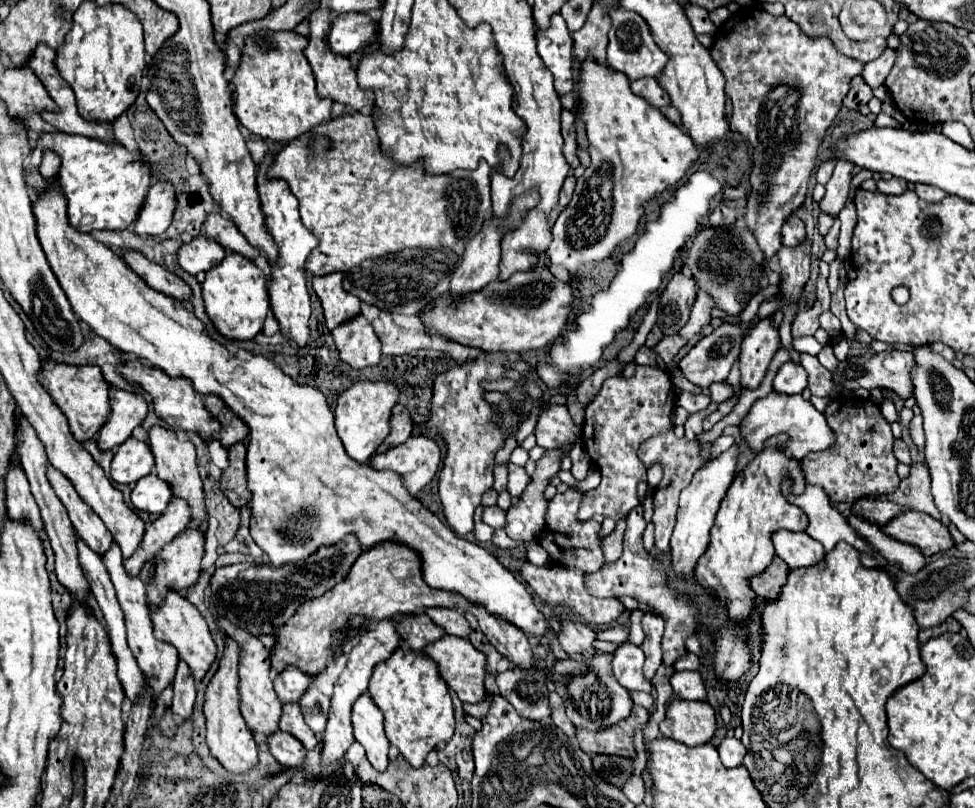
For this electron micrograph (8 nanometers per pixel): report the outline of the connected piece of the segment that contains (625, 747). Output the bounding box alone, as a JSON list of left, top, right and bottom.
[574,706,648,758]

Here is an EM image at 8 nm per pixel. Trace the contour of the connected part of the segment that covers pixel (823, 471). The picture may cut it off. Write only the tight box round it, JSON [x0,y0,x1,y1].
[802,396,900,504]

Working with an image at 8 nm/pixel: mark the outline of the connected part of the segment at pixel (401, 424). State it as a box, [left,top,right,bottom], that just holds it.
[376,412,414,454]

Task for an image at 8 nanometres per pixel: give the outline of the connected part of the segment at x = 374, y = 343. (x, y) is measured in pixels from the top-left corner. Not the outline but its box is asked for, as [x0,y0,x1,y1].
[332,316,380,370]

